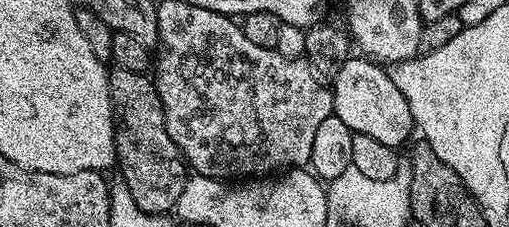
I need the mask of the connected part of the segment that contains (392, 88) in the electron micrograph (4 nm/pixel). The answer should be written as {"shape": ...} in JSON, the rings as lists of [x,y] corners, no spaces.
{"shape":[[[352,55],[333,74],[333,81],[335,81],[335,85],[330,86],[335,103],[333,116],[341,119],[341,123],[345,123],[345,127],[349,127],[352,133],[369,135],[371,138],[377,139],[377,143],[385,143],[385,147],[398,150],[399,145],[405,144],[410,139],[411,132],[413,134],[416,132],[417,126],[413,119],[413,111],[409,111],[409,103],[405,99],[405,95],[401,95],[397,83],[393,83],[390,72],[382,64],[376,63],[363,55]]]}

